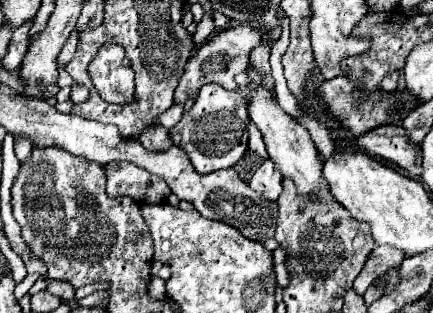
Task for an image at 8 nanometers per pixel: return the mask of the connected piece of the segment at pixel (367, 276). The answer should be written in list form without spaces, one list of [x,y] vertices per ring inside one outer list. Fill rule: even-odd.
[[[376,246],[372,250],[370,258],[366,260],[362,272],[354,280],[356,294],[364,294],[378,274],[384,274],[388,268],[400,266],[400,260],[404,260],[404,258],[406,256],[398,248],[392,248],[392,246]]]

